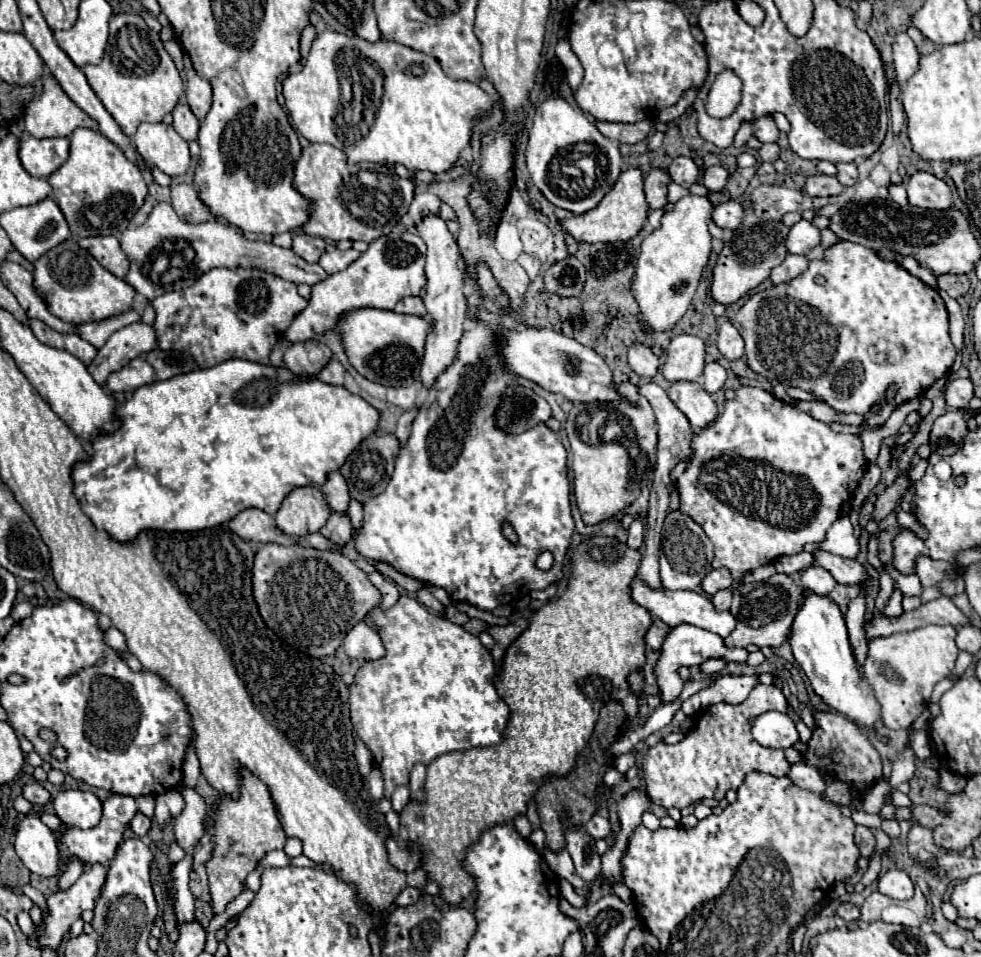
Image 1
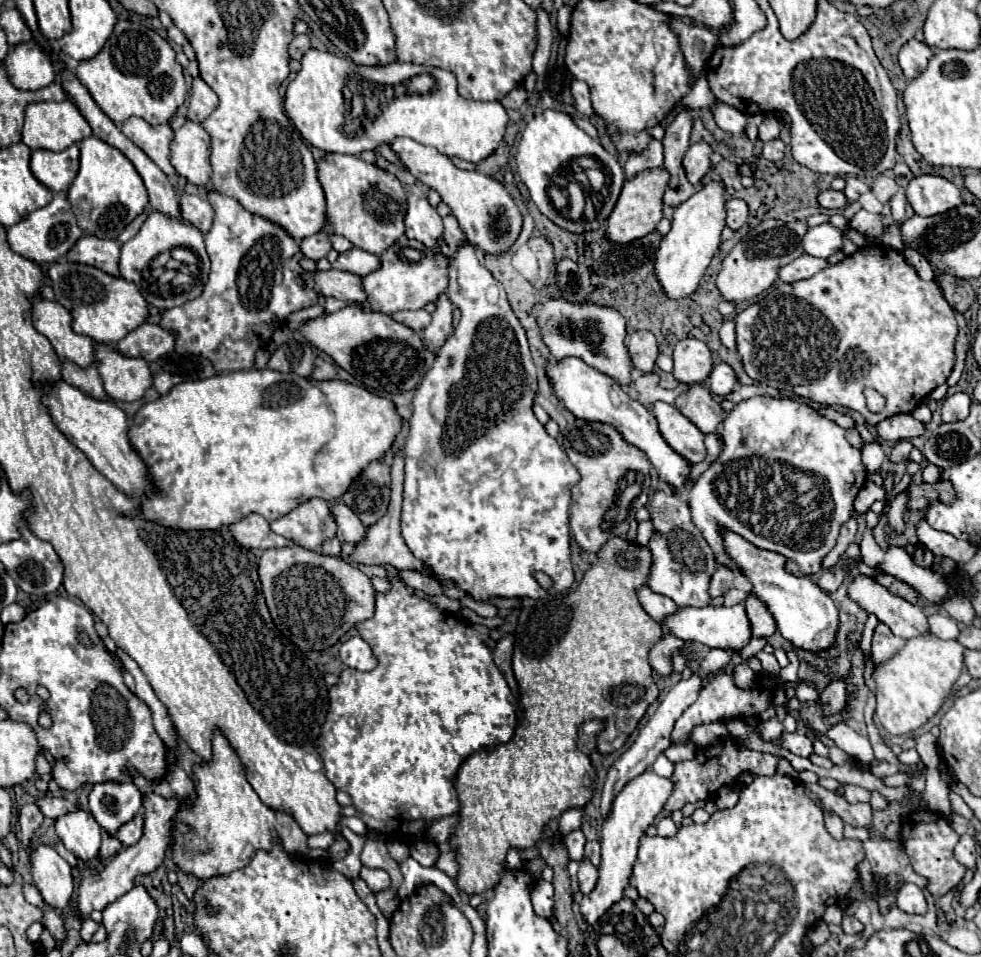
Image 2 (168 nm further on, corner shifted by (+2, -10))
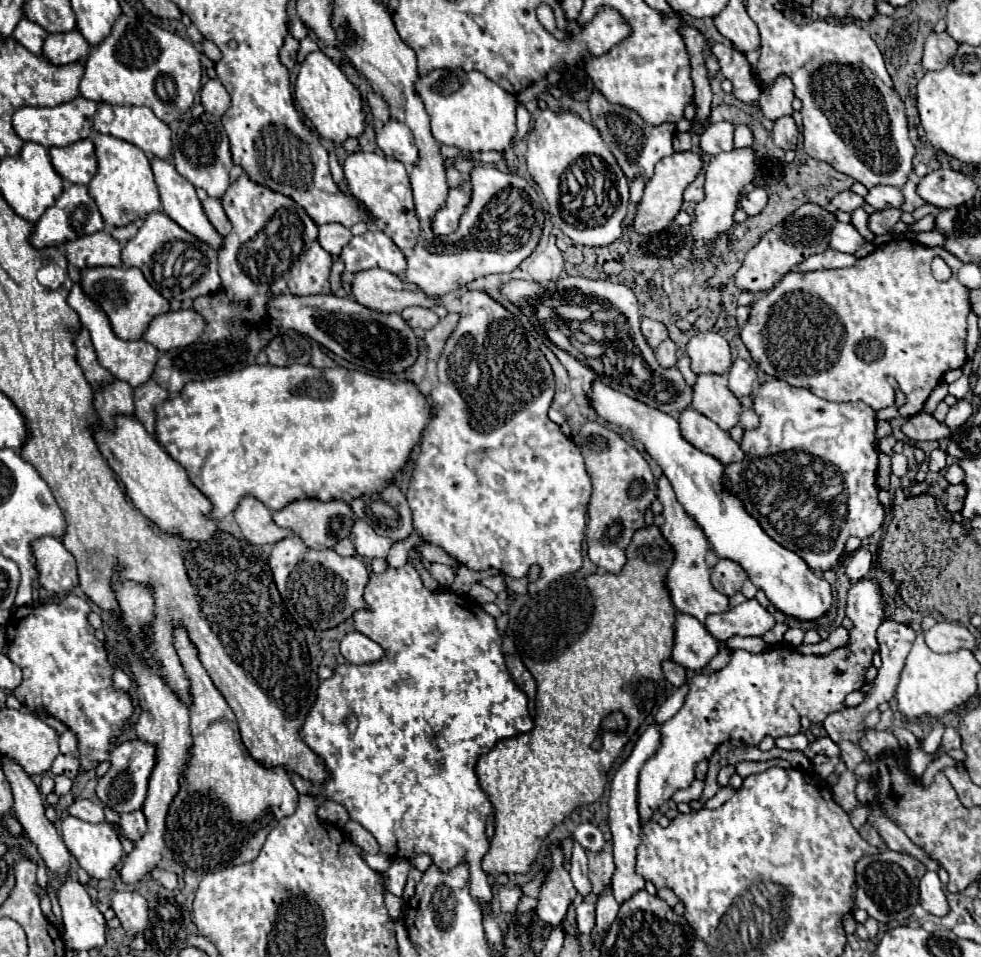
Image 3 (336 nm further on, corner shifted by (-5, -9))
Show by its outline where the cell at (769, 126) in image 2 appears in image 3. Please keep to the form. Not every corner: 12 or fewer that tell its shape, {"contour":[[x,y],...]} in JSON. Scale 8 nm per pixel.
{"contour":[[780,74],[762,90],[760,108],[776,120],[792,114],[794,84]]}

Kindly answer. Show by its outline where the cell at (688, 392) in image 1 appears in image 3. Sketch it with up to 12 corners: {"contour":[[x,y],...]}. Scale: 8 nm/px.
{"contour":[[700,374],[692,406],[722,426],[738,424],[740,400],[726,374]]}

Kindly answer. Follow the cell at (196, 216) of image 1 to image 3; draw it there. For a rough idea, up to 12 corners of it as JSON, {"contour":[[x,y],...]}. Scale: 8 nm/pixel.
{"contour":[[216,198],[204,202],[206,216],[222,236],[228,236],[232,224],[222,202]]}

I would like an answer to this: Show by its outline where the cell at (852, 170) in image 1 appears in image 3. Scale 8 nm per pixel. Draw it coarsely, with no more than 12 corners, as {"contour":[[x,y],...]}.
{"contour":[[894,186],[870,188],[866,202],[876,210],[900,208],[904,194]]}

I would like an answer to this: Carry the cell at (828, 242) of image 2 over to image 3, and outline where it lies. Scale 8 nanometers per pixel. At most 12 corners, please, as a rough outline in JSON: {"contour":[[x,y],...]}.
{"contour":[[838,222],[830,248],[854,254],[868,240],[852,224]]}

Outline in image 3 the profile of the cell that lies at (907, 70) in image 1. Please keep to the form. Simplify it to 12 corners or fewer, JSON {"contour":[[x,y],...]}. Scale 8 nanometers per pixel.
{"contour":[[930,32],[922,66],[942,70],[958,50],[948,32]]}

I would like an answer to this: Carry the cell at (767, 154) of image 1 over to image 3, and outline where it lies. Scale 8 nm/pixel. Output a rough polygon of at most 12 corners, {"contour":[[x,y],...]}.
{"contour":[[792,116],[774,122],[772,138],[782,150],[794,150],[798,126]]}

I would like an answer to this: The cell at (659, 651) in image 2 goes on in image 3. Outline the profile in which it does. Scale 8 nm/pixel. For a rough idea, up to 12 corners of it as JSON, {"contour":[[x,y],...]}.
{"contour":[[666,660],[664,676],[670,684],[682,686],[686,682],[686,668]]}

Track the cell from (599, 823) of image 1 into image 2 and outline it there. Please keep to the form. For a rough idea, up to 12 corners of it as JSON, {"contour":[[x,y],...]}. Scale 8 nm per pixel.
{"contour":[[581,829],[567,835],[567,849],[573,861],[583,859],[587,839]]}

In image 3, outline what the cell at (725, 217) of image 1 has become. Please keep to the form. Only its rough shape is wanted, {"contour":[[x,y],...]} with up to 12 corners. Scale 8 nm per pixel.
{"contour":[[754,188],[742,198],[748,216],[762,212],[768,202],[764,188]]}

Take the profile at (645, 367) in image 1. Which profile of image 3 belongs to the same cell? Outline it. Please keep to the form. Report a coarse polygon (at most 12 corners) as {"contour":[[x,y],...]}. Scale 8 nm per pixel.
{"contour":[[642,318],[642,334],[652,348],[668,338],[666,326]]}

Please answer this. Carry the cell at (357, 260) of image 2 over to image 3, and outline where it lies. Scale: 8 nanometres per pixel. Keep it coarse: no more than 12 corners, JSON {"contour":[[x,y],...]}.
{"contour":[[382,230],[354,236],[340,256],[352,274],[404,274],[406,256]]}

